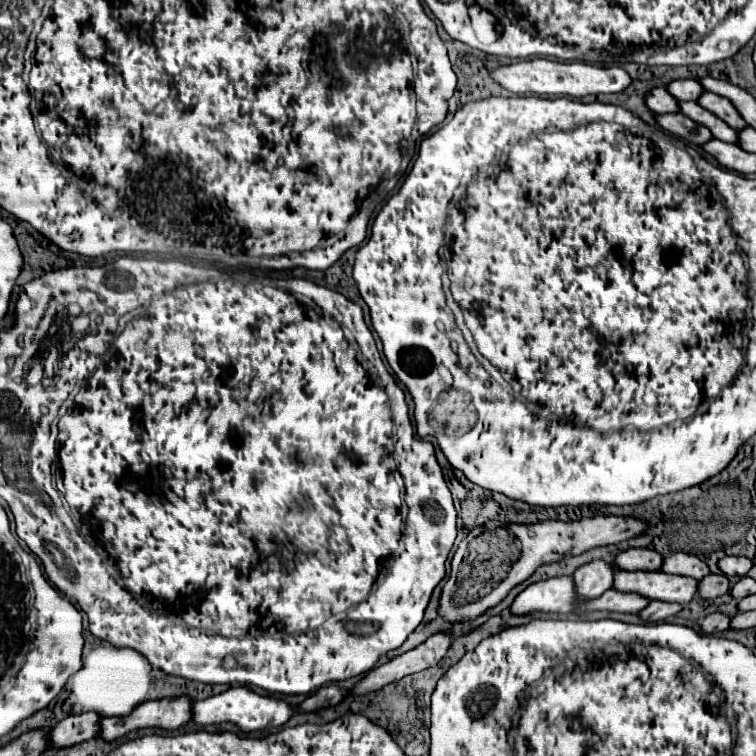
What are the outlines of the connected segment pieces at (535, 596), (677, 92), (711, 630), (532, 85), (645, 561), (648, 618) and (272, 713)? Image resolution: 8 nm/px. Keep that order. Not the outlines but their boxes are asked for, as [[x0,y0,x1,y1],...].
[[510,576,576,616],[666,80,702,100],[700,612,730,634],[492,58,630,98],[612,548,662,570],[638,602,682,624],[192,688,294,732]]

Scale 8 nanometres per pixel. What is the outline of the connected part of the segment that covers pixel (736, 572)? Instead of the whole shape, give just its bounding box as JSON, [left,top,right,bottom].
[718,556,752,578]

